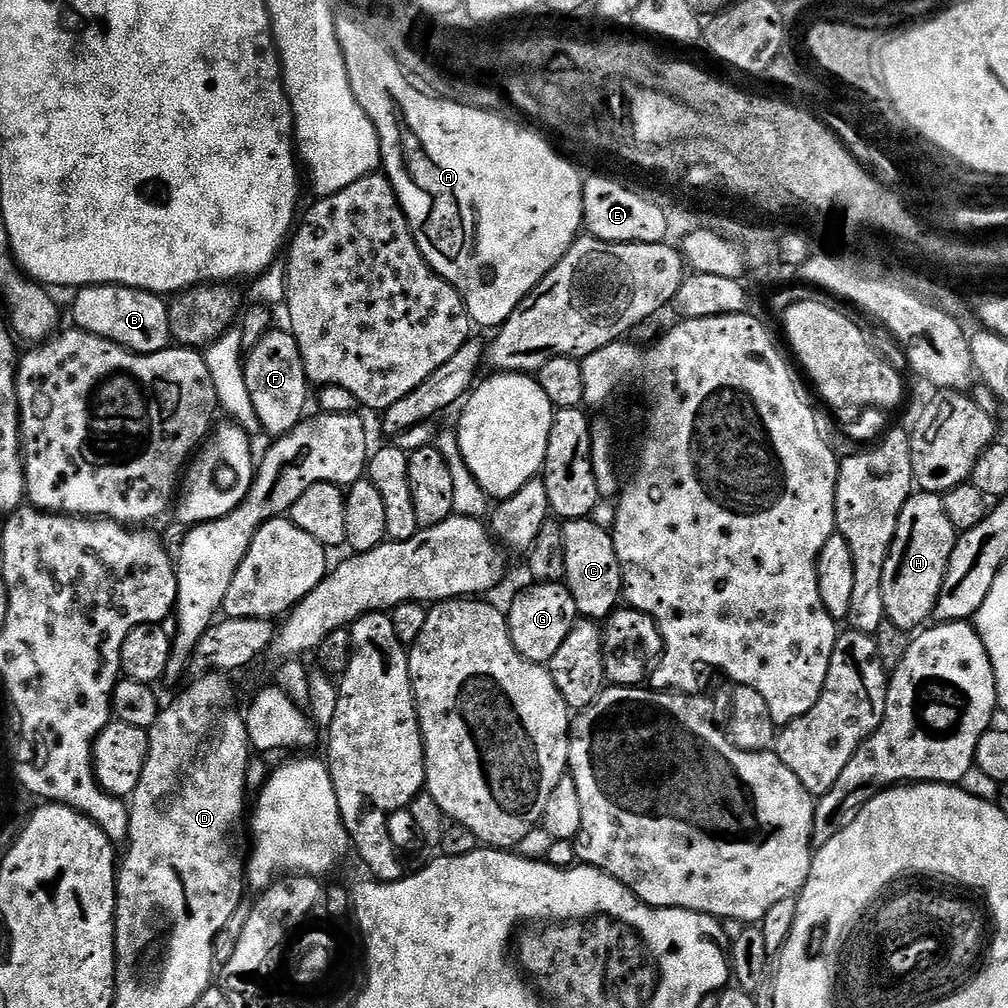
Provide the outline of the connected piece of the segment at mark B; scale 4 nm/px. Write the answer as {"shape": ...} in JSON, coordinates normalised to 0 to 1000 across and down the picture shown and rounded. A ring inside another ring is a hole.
{"shape":[[[92,282],[84,284],[74,291],[75,299],[71,302],[70,320],[94,333],[105,335],[114,341],[128,345],[130,349],[149,351],[168,344],[171,328],[167,319],[167,302],[162,293],[142,290],[140,286],[127,286],[124,282]]]}

